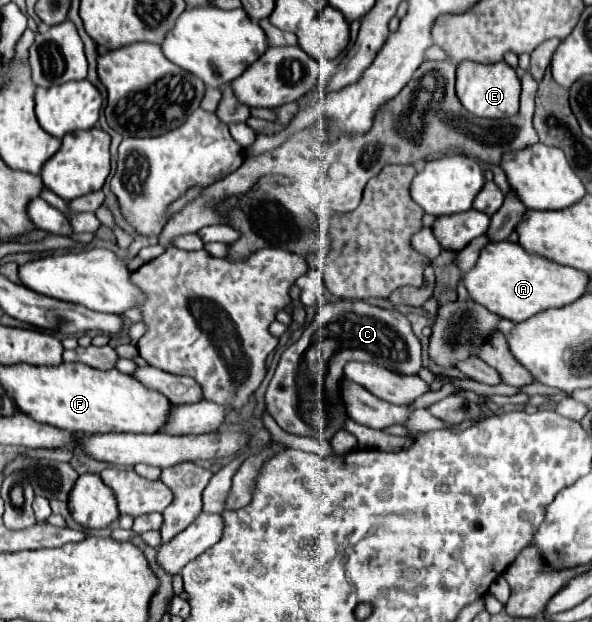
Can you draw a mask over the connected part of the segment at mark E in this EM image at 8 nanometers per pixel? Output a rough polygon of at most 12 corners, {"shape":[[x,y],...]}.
{"shape":[[505,61],[461,63],[457,97],[471,115],[513,117],[521,81]]}

